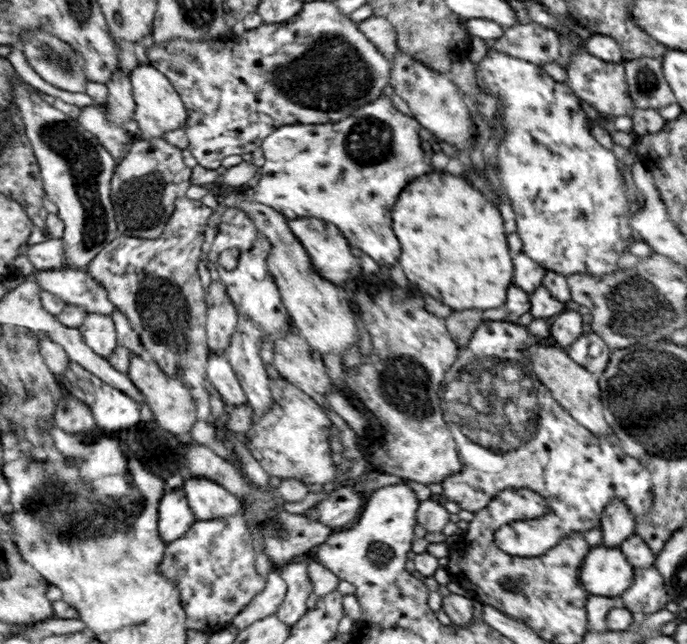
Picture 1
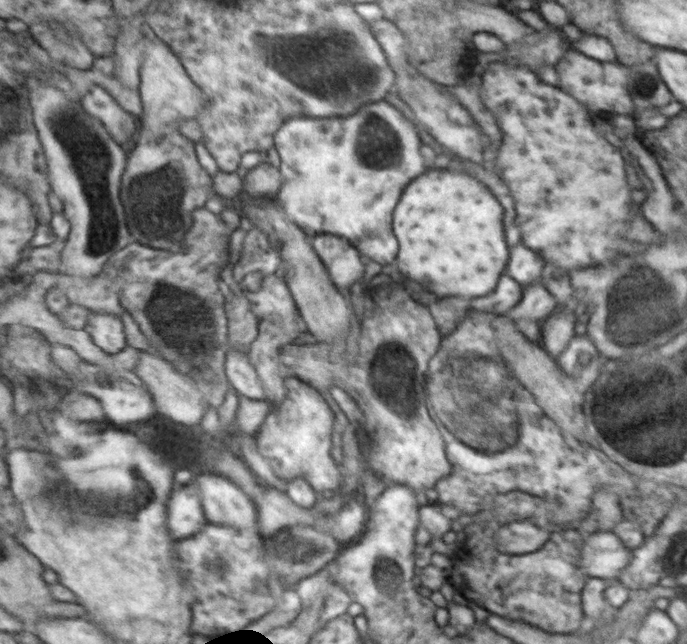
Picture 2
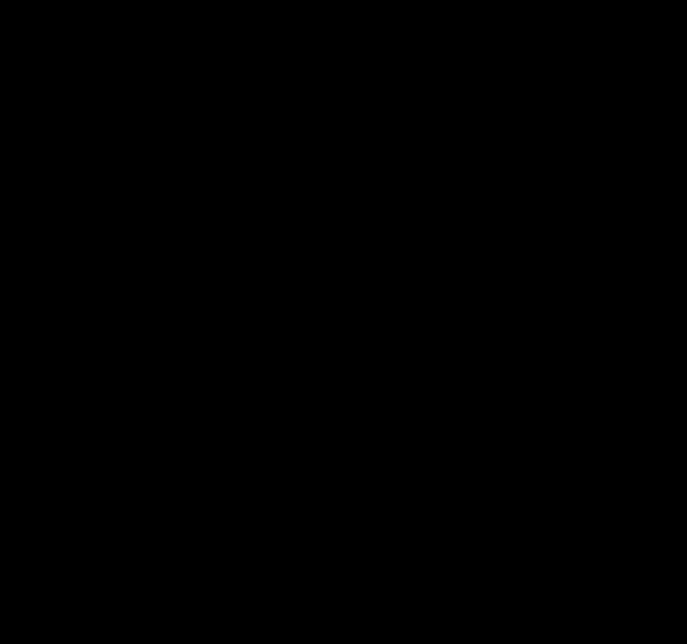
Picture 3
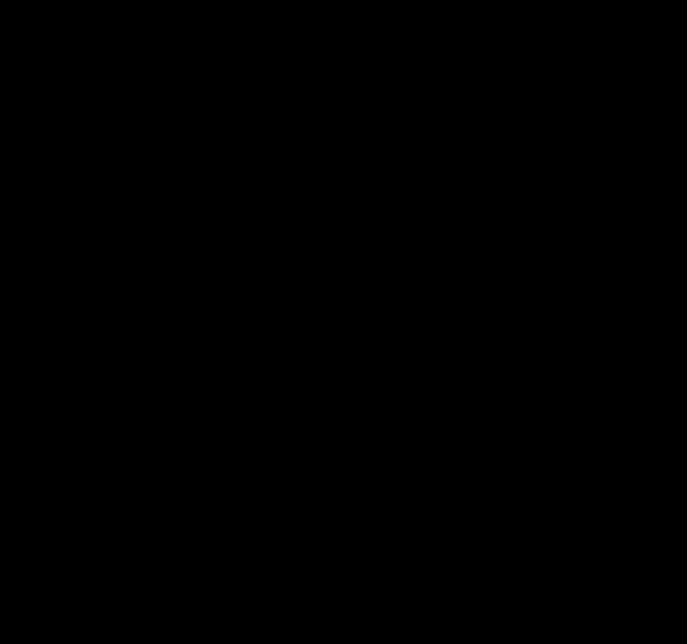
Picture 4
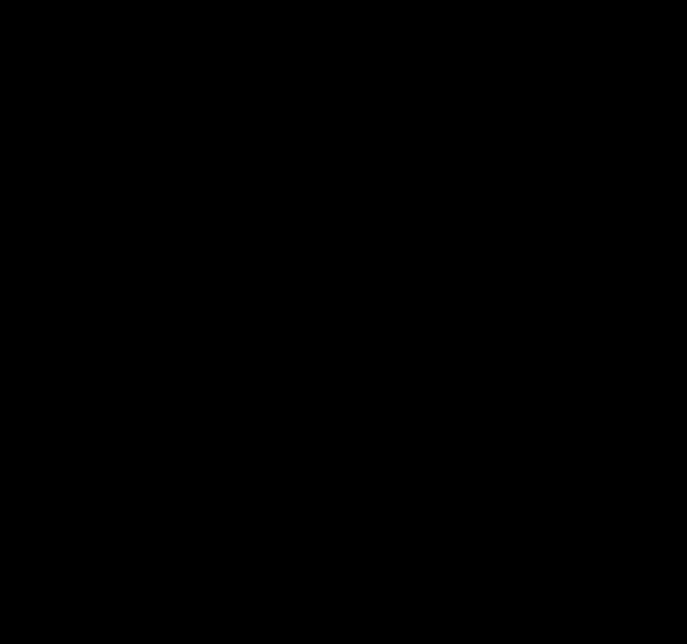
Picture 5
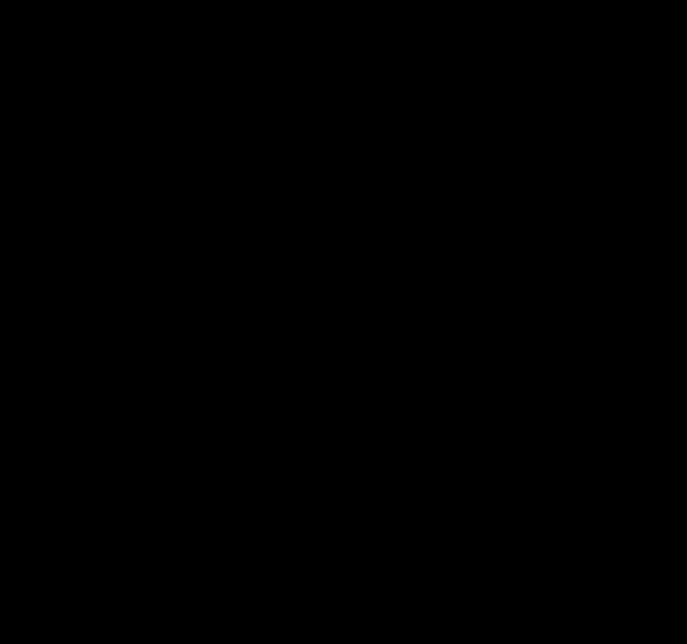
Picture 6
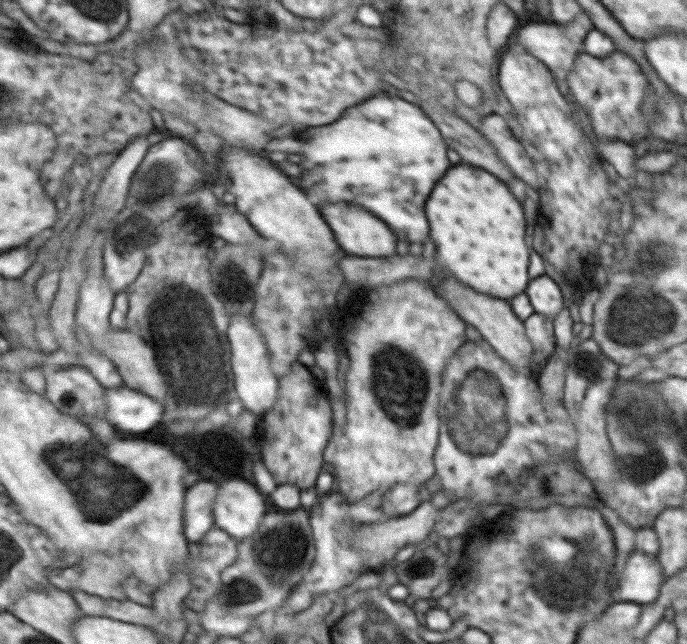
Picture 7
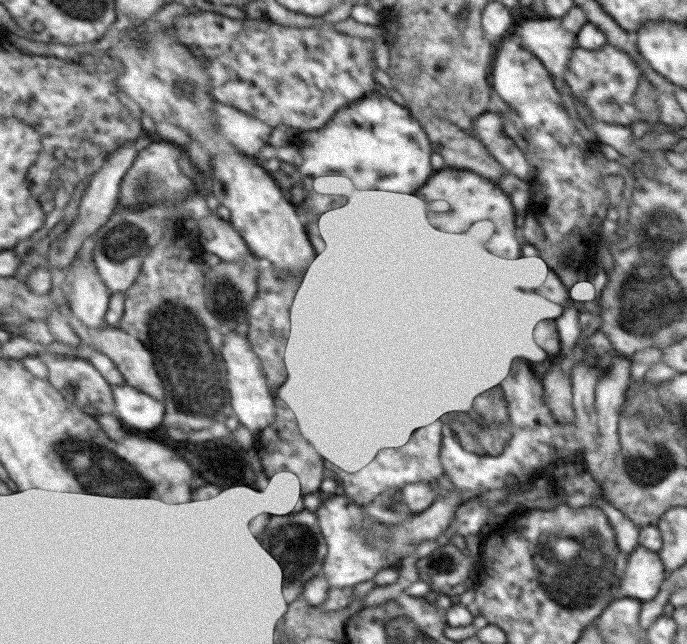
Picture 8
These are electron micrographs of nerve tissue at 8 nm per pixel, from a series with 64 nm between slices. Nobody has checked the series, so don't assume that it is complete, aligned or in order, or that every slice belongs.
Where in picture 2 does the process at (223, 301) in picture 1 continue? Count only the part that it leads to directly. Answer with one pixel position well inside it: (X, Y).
(244, 321)

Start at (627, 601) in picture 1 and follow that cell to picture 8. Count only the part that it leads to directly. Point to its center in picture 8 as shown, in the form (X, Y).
(680, 530)

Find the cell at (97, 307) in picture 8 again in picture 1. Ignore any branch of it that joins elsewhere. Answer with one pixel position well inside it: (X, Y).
(98, 331)

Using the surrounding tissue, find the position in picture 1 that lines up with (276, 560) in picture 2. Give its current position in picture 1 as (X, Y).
(263, 547)

